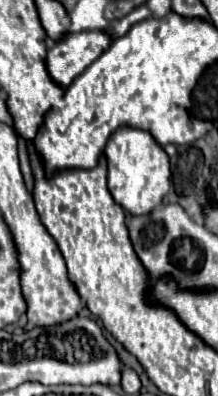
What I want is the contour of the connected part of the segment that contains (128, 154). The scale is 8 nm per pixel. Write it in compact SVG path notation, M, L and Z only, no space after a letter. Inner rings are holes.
M121 127L107 141L105 159L109 167L109 173L107 173L109 193L129 215L147 215L157 205L161 205L163 197L171 187L169 157L165 155L163 147L147 131Z

